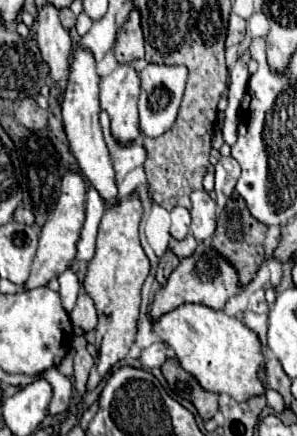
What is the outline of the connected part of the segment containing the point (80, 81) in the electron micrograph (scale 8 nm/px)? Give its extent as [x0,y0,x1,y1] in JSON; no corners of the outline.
[61,47,119,205]

